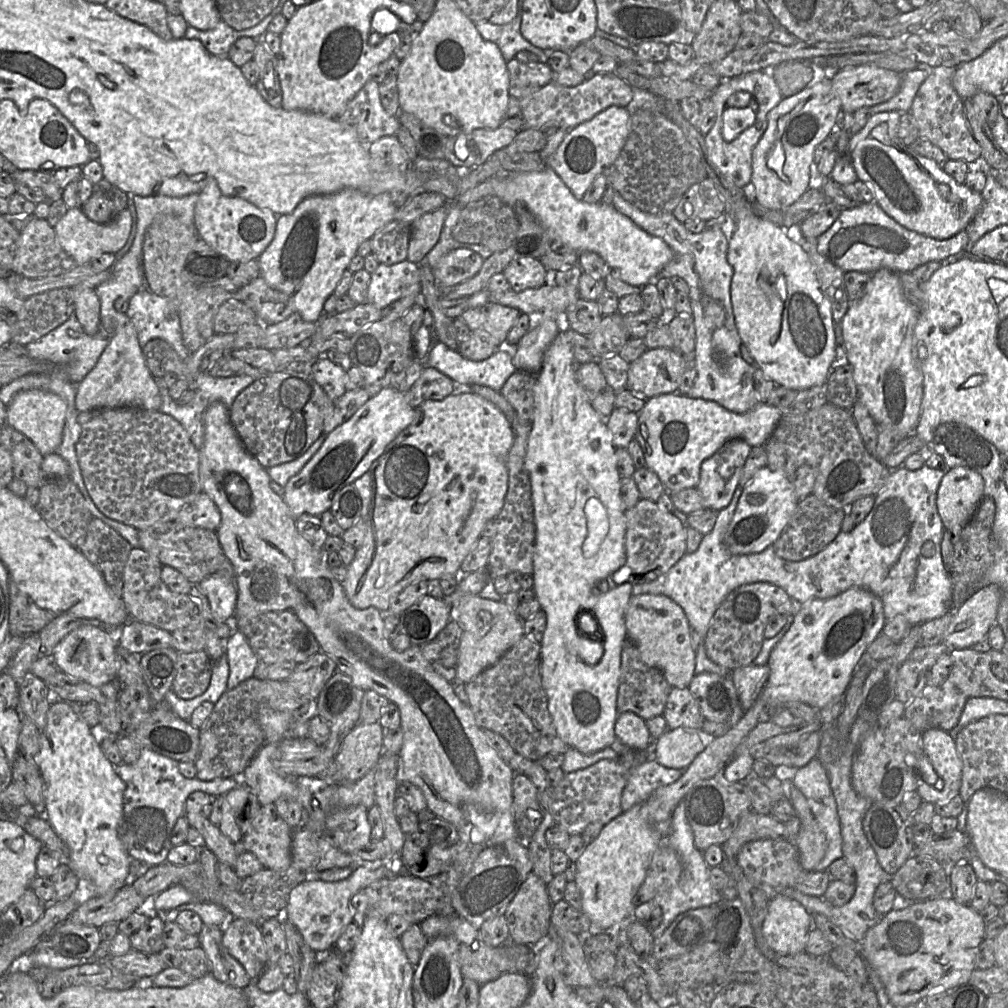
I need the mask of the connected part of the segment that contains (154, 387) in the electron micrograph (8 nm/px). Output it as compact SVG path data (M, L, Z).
M131 322L116 333L100 356L95 367L76 386L75 407L79 413L99 408L136 407L159 411L162 397L156 379L151 374L137 332Z

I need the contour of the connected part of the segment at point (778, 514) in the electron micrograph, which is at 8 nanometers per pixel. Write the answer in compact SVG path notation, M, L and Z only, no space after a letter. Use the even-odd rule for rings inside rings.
M759 469L744 486L724 537L725 548L732 554L753 554L772 547L793 516L799 499L792 481L782 470Z

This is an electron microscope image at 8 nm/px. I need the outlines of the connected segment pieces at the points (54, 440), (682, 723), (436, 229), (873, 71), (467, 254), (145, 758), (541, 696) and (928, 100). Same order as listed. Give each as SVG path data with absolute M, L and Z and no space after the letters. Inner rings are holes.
M38 389L26 390L17 393L8 405L6 424L26 436L46 456L56 453L61 444L66 411L67 405L59 395Z
M688 687L671 688L662 715L669 729L700 730L705 720Z
M450 204L428 212L411 223L407 260L420 264L440 238Z
M872 65L842 68L831 77L831 85L841 102L841 110L855 112L861 107L871 107L892 98L900 88L902 73Z
M458 248L444 255L432 272L438 284L454 286L476 275L483 262L484 259L477 252Z
M142 748L134 764L114 766L115 773L126 784L123 816L118 827L119 838L130 857L148 867L166 862L173 847L172 830L177 820L185 814L185 802L191 793L201 791L208 795L220 796L238 786L234 778L216 778L211 781L187 779L179 772L178 763L176 760Z
M526 635L493 665L465 684L477 725L502 735L516 753L539 761L548 754L565 754L571 747L557 734L541 681L541 645Z
M938 66L931 69L913 100L909 113L915 119L919 138L939 147L948 159L963 160L970 165L982 161L982 148L969 128L964 101L952 85L956 67Z

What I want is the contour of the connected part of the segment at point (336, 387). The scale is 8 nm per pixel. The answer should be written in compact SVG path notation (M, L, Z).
M320 356L311 366L311 374L332 401L338 400L347 391L346 369L325 356Z

